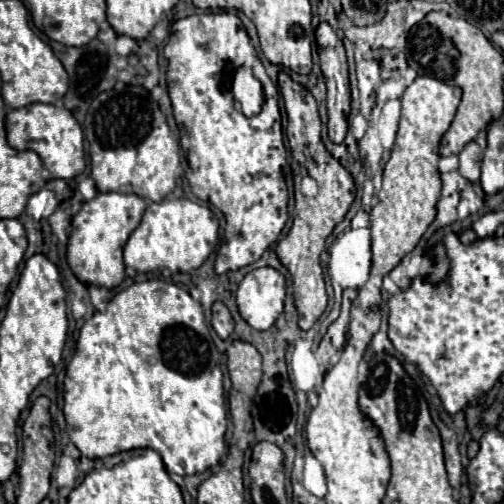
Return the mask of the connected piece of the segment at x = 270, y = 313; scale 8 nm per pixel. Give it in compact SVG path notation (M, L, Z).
M255 269L245 275L237 289L241 317L257 331L267 331L283 313L285 277L271 269Z

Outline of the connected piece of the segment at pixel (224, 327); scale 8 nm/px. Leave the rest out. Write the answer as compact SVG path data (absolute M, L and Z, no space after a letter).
M215 303L213 305L213 319L211 319L213 329L217 331L217 335L221 339L227 339L233 333L233 319L229 309L223 303Z

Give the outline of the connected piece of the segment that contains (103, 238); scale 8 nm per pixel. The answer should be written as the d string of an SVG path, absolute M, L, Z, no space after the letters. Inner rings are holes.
M113 191L97 193L95 199L83 203L81 211L73 217L73 229L71 229L71 237L69 237L69 245L67 245L67 263L81 283L93 283L97 287L111 289L111 287L117 287L125 279L123 245L125 245L127 237L131 235L131 231L139 225L145 207L147 207L147 201L137 195L125 195L125 193L113 193Z

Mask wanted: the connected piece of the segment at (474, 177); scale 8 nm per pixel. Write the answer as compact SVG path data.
M471 141L469 145L465 145L465 149L459 153L459 173L475 183L479 181L479 169L481 169L481 161L483 161L483 149Z

